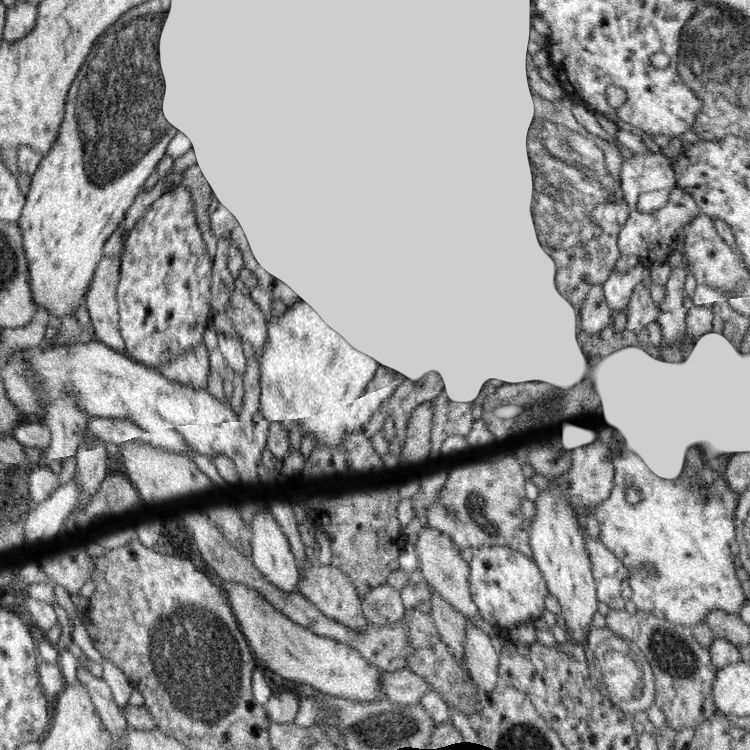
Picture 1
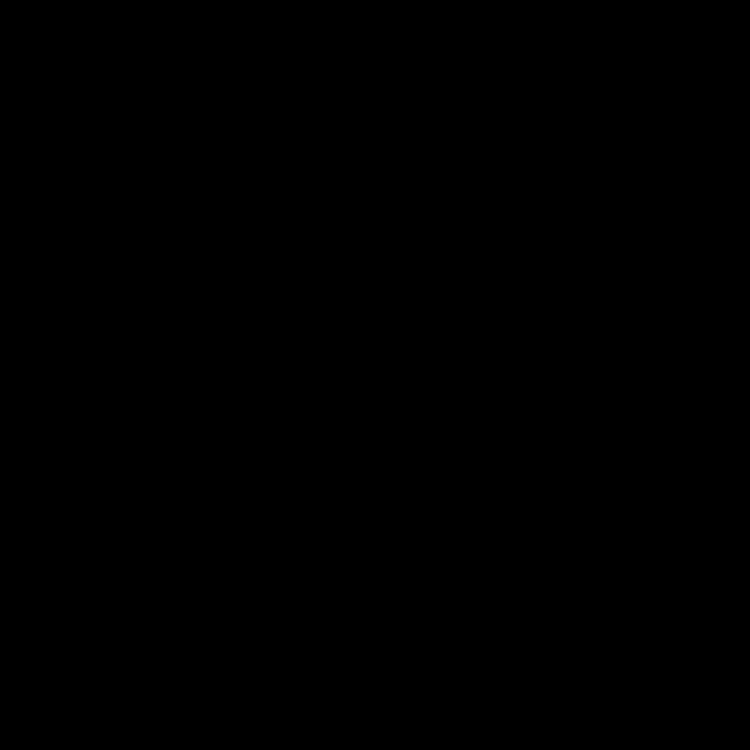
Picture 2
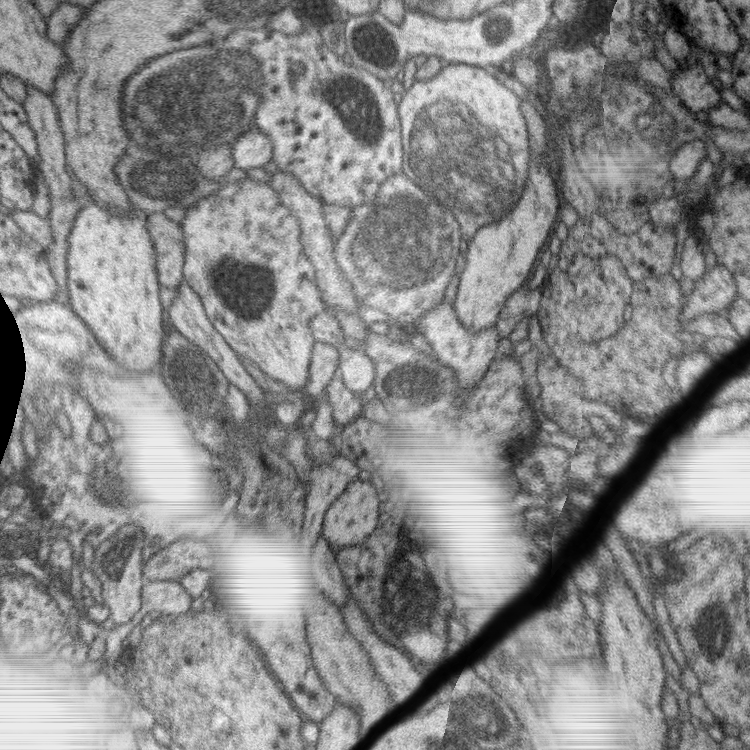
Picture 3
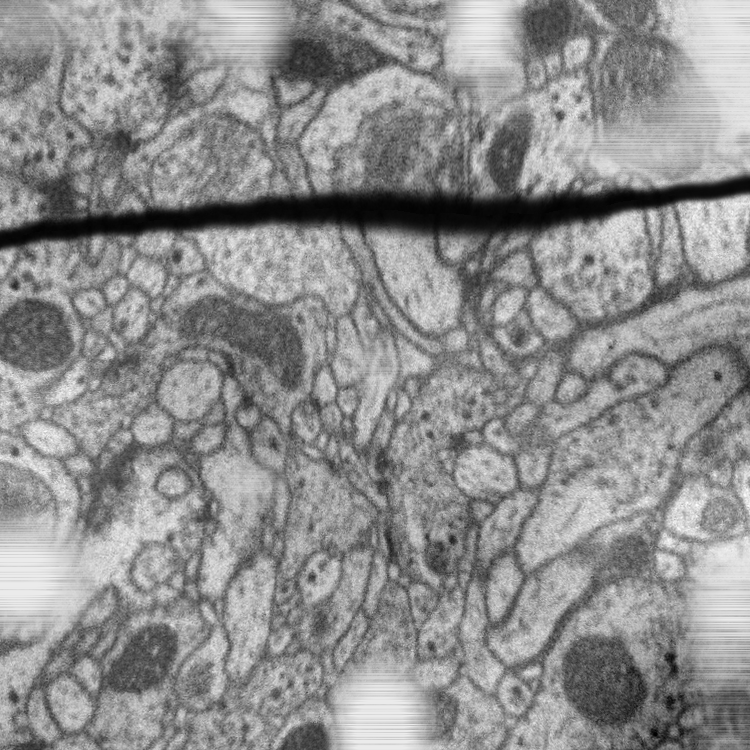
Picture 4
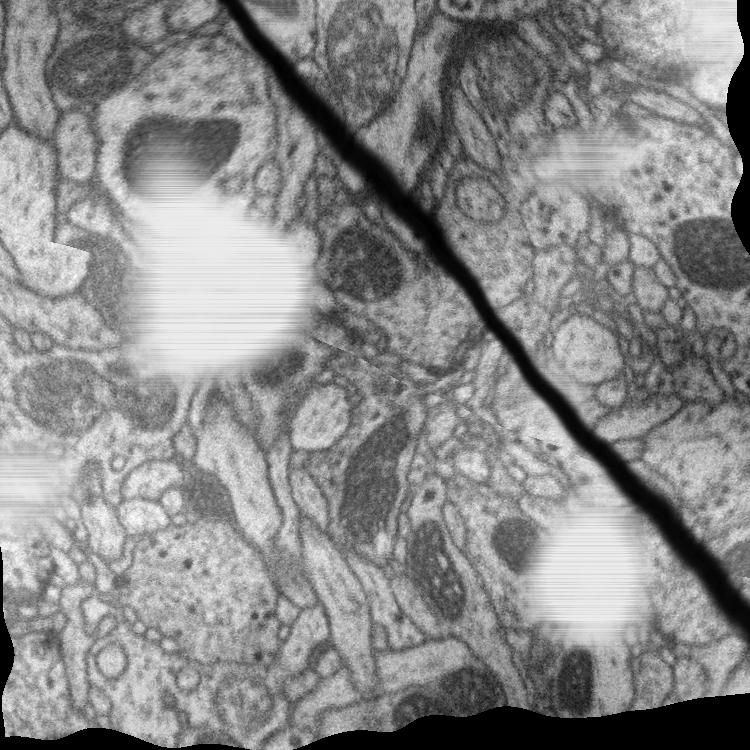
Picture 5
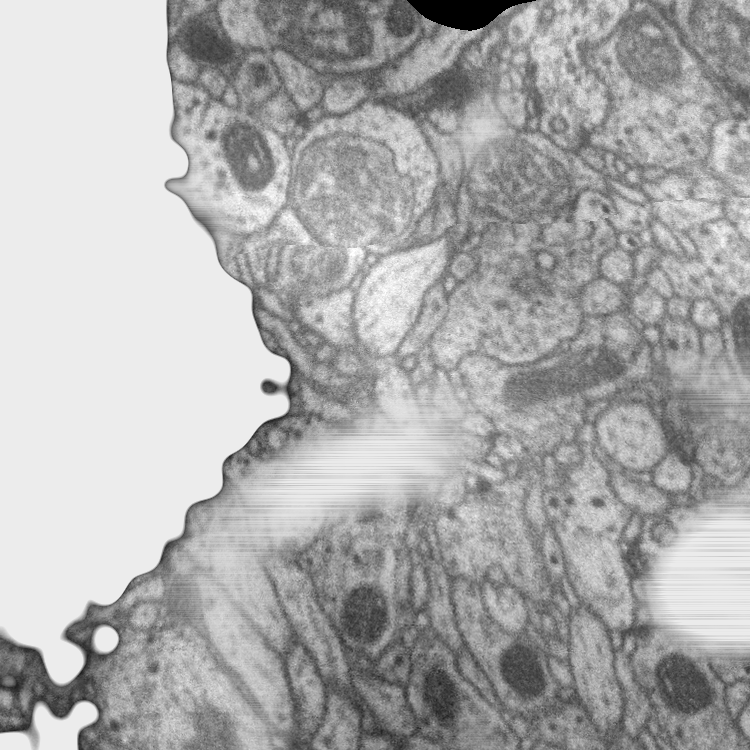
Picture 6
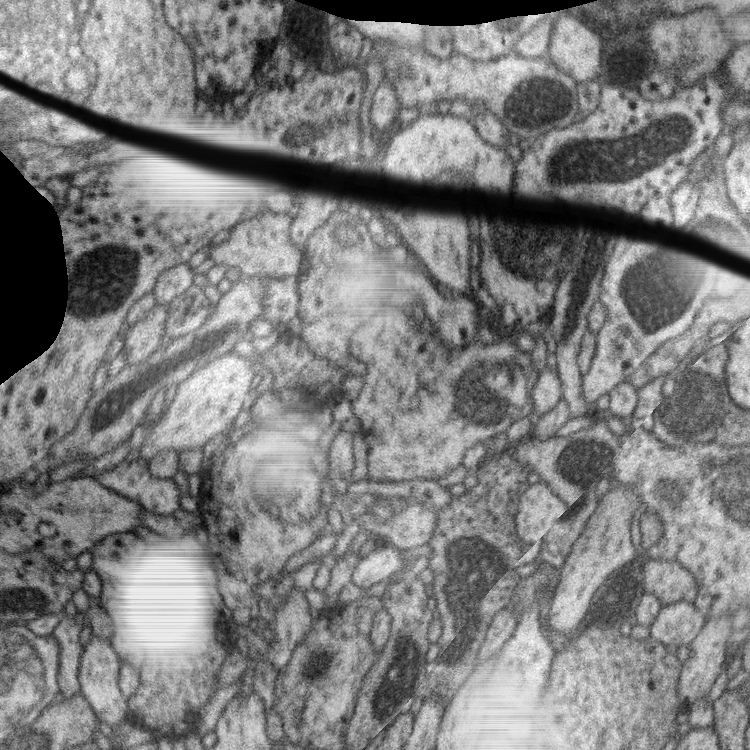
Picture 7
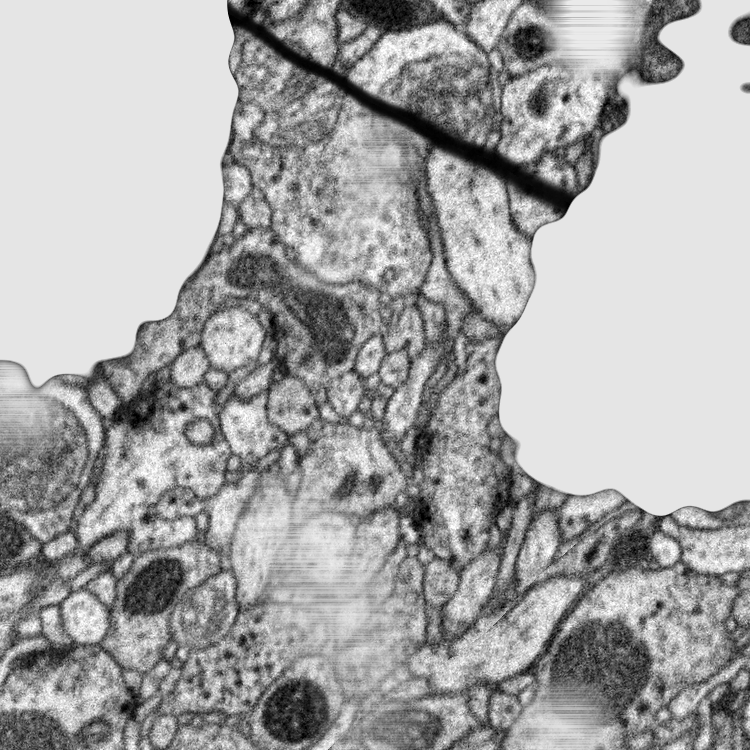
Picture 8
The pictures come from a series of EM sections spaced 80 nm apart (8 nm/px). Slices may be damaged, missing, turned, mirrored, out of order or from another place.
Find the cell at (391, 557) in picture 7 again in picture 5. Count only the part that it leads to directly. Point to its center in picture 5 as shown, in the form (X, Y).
(474, 464)

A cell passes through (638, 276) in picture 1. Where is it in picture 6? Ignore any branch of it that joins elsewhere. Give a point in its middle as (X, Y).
(617, 267)

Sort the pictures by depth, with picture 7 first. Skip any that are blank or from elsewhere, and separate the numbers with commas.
7, 5, 3, 6, 4, 8, 1

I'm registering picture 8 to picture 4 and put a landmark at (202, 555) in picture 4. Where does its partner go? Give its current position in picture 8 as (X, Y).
(216, 499)

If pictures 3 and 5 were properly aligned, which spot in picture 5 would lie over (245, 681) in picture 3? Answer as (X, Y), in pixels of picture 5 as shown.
(237, 576)

